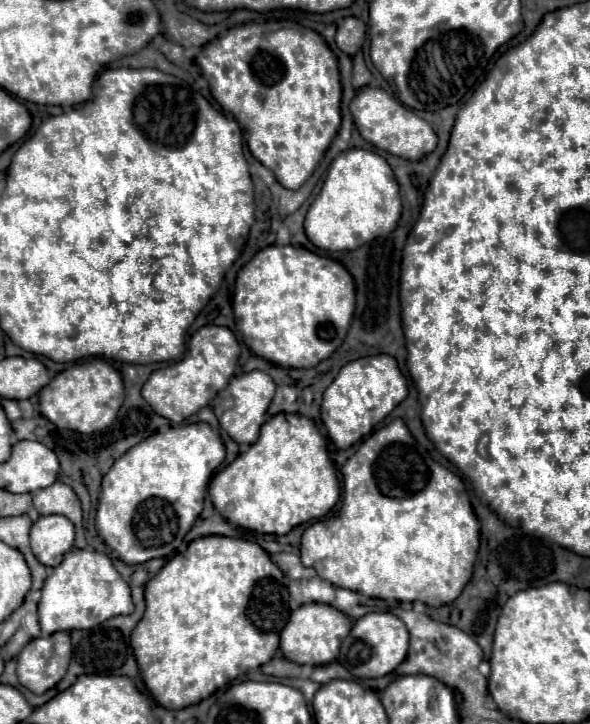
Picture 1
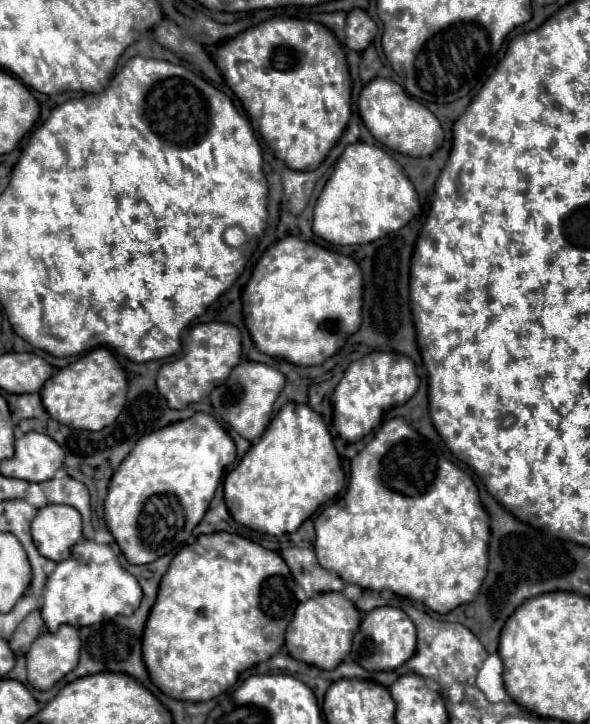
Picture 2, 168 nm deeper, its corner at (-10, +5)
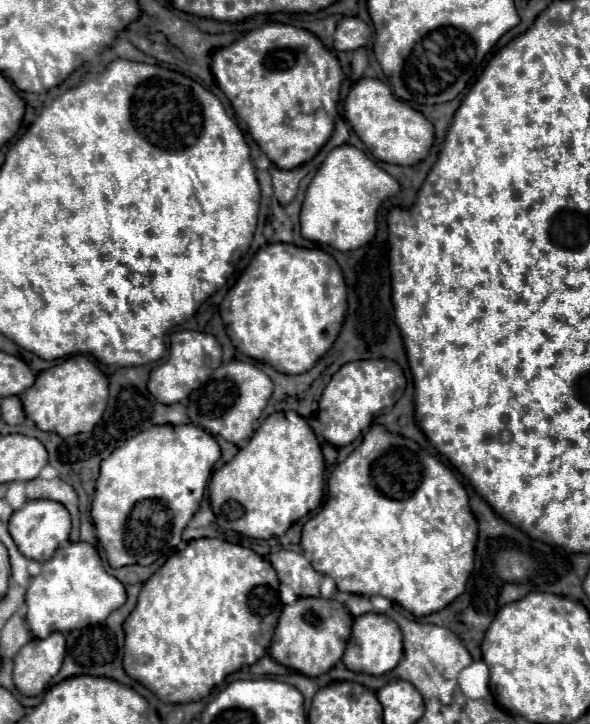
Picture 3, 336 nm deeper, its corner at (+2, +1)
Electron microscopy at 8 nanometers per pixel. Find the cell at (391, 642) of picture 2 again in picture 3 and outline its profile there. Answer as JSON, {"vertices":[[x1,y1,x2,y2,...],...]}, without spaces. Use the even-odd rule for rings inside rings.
{"vertices":[[362,614,358,618,354,618,354,626,352,626,352,636,348,638,348,648,344,652,346,658,342,658,342,662,346,664,348,670,354,672,364,672,364,674,372,674,372,676,380,676,390,672,402,658,402,632,398,628,398,624,384,614]]}

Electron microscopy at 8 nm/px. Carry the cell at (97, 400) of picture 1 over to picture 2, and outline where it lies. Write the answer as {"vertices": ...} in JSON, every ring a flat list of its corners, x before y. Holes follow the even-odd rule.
{"vertices":[[96,348,48,378,40,396,46,412,56,422,74,430,100,430,114,424,124,408,126,374,110,350]]}

